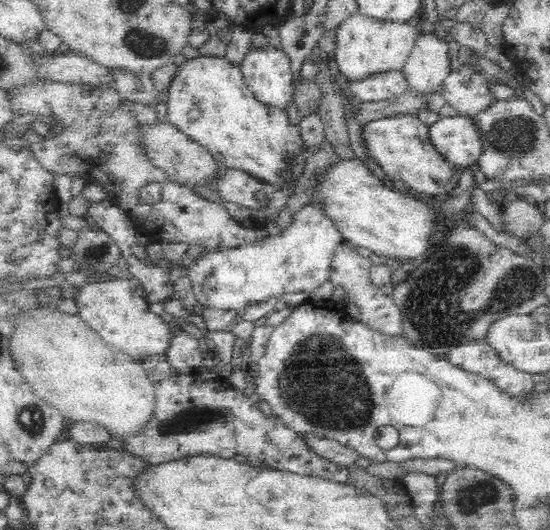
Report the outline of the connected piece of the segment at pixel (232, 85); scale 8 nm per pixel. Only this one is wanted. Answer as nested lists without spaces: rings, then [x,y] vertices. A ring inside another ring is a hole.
[[[199,56],[186,59],[178,67],[165,97],[167,119],[183,134],[208,150],[208,153],[223,167],[243,170],[265,185],[274,189],[290,188],[295,170],[295,158],[307,156],[305,139],[301,127],[291,124],[289,116],[283,110],[263,104],[247,86],[240,68],[233,66],[225,57]],[[192,110],[199,110],[200,117],[190,117]]]

